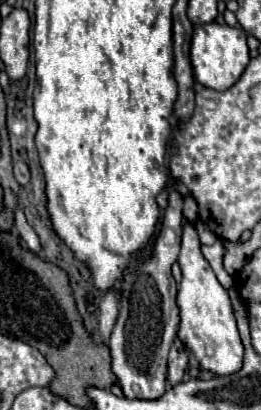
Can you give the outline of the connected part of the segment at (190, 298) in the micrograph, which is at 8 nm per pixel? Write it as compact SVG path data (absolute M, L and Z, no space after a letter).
M183 223L183 239L181 253L177 259L181 267L181 283L177 291L177 307L179 307L179 331L177 337L185 341L189 351L199 359L201 367L219 375L231 375L241 369L243 363L243 345L239 339L233 307L229 293L219 285L211 265L201 253L201 241L193 223Z

